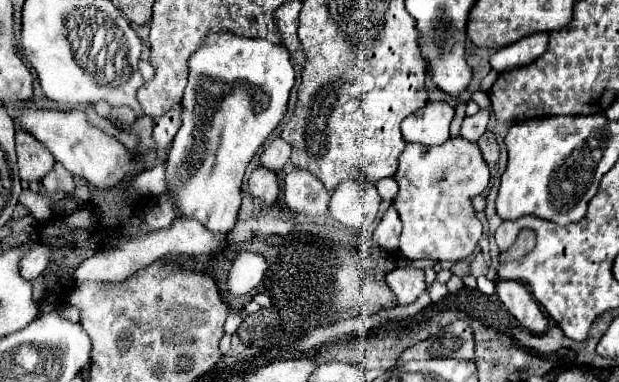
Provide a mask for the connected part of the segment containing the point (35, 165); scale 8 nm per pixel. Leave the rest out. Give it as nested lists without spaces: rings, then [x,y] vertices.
[[[28,132],[16,134],[16,154],[18,154],[20,180],[26,182],[42,182],[42,178],[56,164],[54,156],[48,154],[48,148]]]

